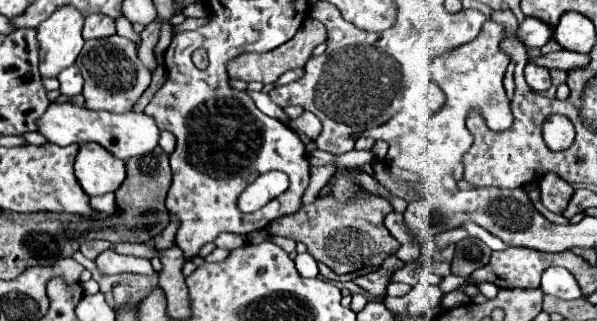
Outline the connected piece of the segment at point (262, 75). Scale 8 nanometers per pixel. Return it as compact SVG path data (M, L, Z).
M308 18L302 25L296 35L286 42L286 45L280 45L278 49L272 49L270 53L242 53L242 57L234 57L226 63L226 71L230 73L230 79L242 79L242 81L260 81L264 85L274 83L284 71L304 67L308 57L312 55L312 49L327 39L325 26L316 19Z

